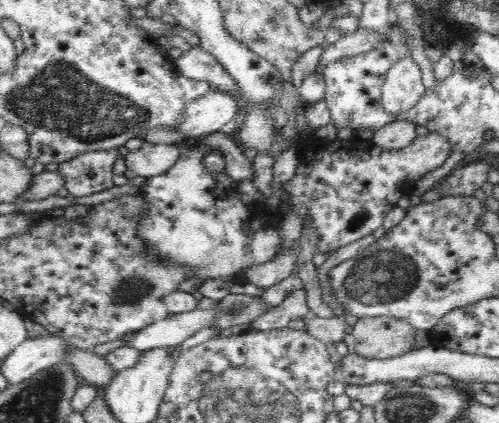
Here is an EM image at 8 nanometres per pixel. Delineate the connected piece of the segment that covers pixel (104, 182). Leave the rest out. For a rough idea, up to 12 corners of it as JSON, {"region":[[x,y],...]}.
{"region":[[118,148],[85,152],[61,162],[69,195],[114,186]]}

